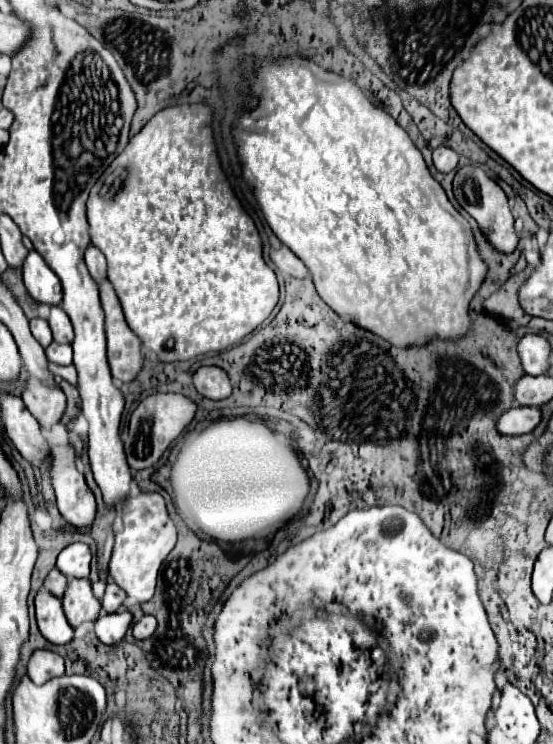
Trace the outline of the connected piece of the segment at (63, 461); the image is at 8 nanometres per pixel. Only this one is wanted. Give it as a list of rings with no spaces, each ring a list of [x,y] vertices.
[[[70,445],[52,447],[52,485],[60,515],[72,527],[90,527],[96,517],[96,499],[86,479],[74,467],[74,449]]]

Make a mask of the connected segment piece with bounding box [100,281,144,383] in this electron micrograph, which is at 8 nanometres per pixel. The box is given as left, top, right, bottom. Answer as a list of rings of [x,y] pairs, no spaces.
[[[104,281],[100,285],[100,299],[106,313],[106,337],[108,337],[108,363],[112,369],[112,377],[122,383],[130,383],[142,369],[142,343],[126,325],[122,305],[110,285]]]

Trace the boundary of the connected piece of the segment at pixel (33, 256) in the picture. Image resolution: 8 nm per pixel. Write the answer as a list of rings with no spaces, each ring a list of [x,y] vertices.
[[[36,251],[28,253],[22,271],[24,271],[24,285],[30,297],[34,297],[38,303],[60,305],[62,301],[60,279],[52,273],[52,269]]]

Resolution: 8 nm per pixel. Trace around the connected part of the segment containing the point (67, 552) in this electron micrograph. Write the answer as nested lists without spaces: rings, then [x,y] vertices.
[[[72,543],[60,555],[56,567],[66,577],[88,577],[90,573],[90,549],[86,543]]]

